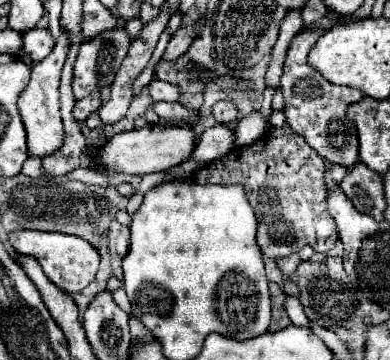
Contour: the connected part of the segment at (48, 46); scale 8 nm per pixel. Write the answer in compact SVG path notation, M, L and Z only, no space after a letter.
M30 29L22 33L20 57L28 57L30 61L42 61L44 57L50 55L52 47L54 47L54 41L46 29Z

